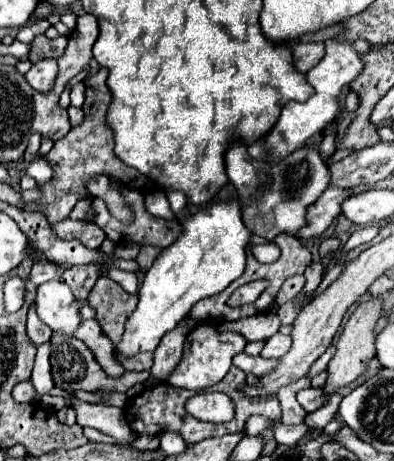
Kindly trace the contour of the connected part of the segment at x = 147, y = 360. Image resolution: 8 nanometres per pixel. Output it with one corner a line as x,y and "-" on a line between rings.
117,351
113,353
115,361
121,363
127,371
149,371
151,365
153,365
153,351
147,351
147,353
137,353
137,355
131,355
127,359
123,359
123,355
119,357

